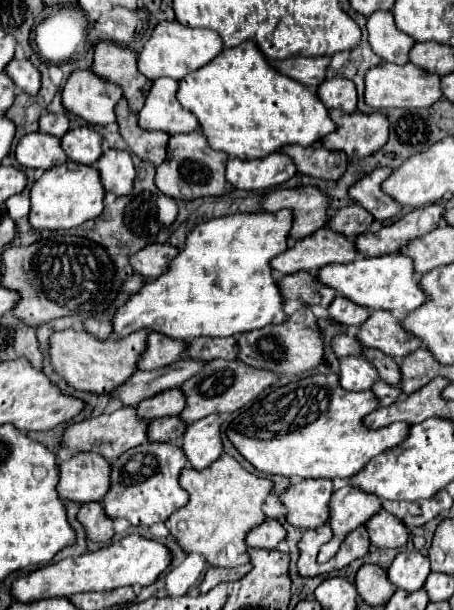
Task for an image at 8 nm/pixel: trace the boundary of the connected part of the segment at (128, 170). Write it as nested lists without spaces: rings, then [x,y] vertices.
[[[106,150],[98,160],[98,170],[102,174],[102,184],[106,192],[112,192],[116,196],[126,196],[132,192],[136,170],[128,150]]]

